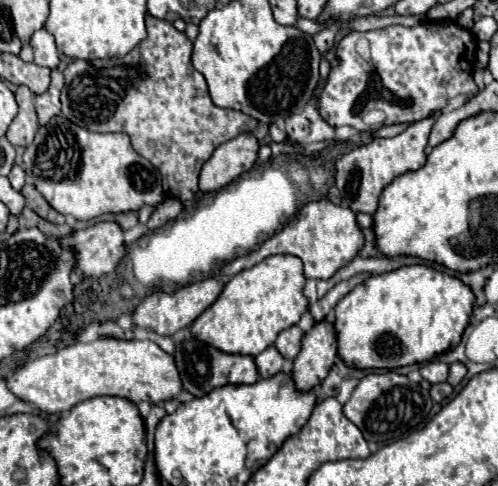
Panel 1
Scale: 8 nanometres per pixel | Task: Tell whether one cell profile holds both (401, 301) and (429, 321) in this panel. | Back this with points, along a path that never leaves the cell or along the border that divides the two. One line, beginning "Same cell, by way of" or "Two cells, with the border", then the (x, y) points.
Same cell, by way of (416, 312)

